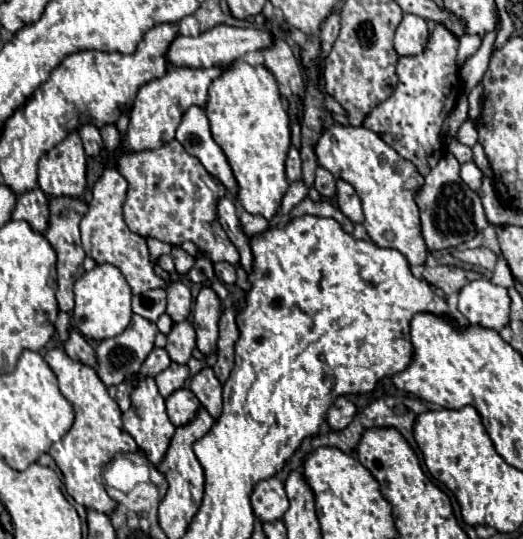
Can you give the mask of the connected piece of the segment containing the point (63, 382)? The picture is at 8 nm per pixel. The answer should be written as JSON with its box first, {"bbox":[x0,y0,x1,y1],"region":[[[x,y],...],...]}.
{"bbox":[43,346,137,514],"region":[[[55,346],[49,348],[43,354],[49,368],[55,372],[59,380],[61,394],[73,404],[75,410],[75,422],[71,430],[51,446],[49,454],[57,462],[59,470],[63,472],[63,482],[69,492],[69,496],[75,498],[75,502],[83,504],[85,508],[95,508],[99,512],[111,514],[115,508],[115,500],[109,498],[109,494],[103,488],[103,472],[101,468],[109,462],[109,456],[115,456],[117,452],[135,452],[137,444],[135,440],[123,430],[121,424],[121,410],[117,402],[109,396],[107,386],[97,376],[95,368],[71,360],[63,348]]]}

